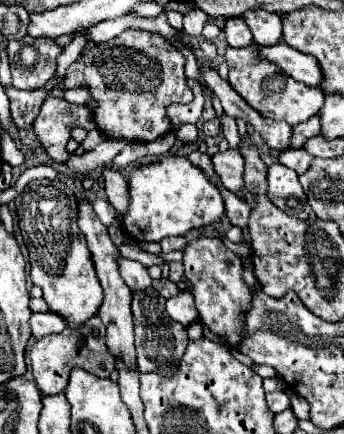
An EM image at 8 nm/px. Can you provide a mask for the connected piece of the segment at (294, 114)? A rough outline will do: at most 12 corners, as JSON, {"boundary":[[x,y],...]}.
{"boundary":[[226,48],[230,86],[264,118],[316,116],[324,94],[260,60]]}

